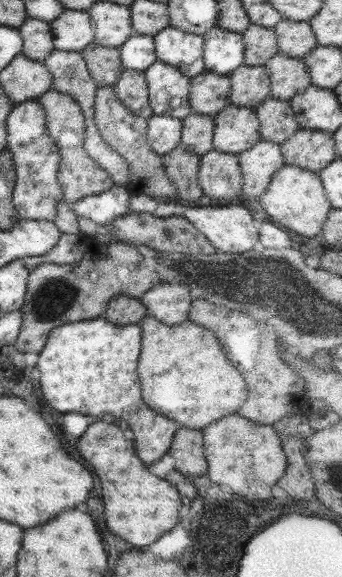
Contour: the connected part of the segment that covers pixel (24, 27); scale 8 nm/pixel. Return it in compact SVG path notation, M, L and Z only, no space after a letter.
M26 18L18 28L21 35L22 48L20 54L29 60L40 63L54 49L52 32L49 23L37 19Z

